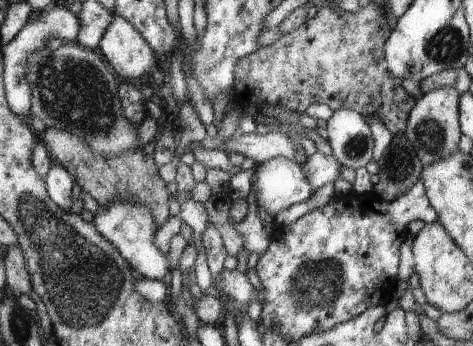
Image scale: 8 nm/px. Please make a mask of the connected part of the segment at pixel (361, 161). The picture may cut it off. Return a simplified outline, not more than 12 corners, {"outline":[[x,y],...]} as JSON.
{"outline":[[340,109],[327,141],[343,166],[365,167],[373,140],[366,118]]}

